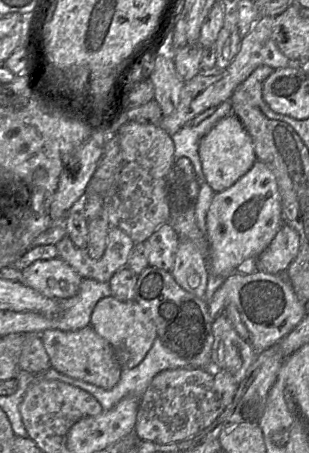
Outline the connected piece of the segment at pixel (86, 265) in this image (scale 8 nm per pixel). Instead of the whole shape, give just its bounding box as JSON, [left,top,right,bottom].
[56,227,135,283]

